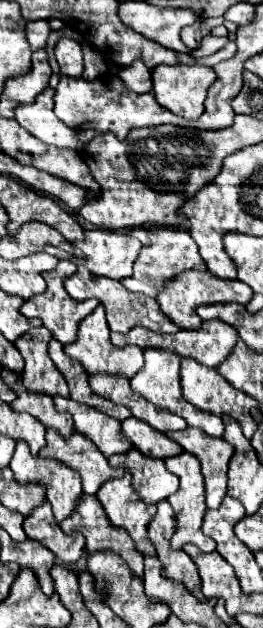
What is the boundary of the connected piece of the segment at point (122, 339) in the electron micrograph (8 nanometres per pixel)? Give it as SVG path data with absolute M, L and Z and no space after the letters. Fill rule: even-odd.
M206 320L206 322L202 322L202 326L198 330L180 330L176 334L156 334L156 332L148 332L142 326L132 328L128 334L112 334L112 344L118 348L128 346L128 344L136 344L140 348L162 348L162 350L176 352L180 356L194 358L208 368L218 368L224 362L224 358L228 356L228 352L232 350L232 346L236 344L236 340L238 340L238 332L222 320Z

